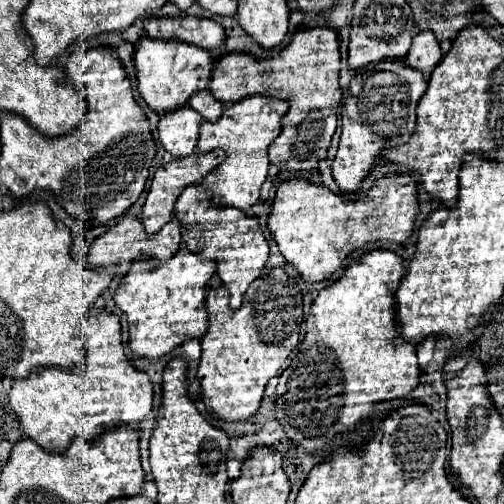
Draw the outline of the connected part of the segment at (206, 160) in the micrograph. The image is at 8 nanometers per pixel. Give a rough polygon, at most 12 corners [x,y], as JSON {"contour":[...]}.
{"contour":[[223,150],[193,152],[157,168],[143,226],[159,232],[175,200],[225,160]]}

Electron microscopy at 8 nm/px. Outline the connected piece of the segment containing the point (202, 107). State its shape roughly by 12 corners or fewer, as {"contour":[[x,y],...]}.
{"contour":[[199,90],[189,106],[209,122],[219,120],[223,104],[209,90]]}

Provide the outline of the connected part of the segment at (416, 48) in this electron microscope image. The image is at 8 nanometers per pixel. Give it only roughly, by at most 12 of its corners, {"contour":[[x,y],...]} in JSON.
{"contour":[[431,30],[415,34],[407,64],[425,76],[441,60]]}

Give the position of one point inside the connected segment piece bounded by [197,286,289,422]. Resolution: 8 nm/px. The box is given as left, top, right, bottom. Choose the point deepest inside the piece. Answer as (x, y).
(236, 364)

